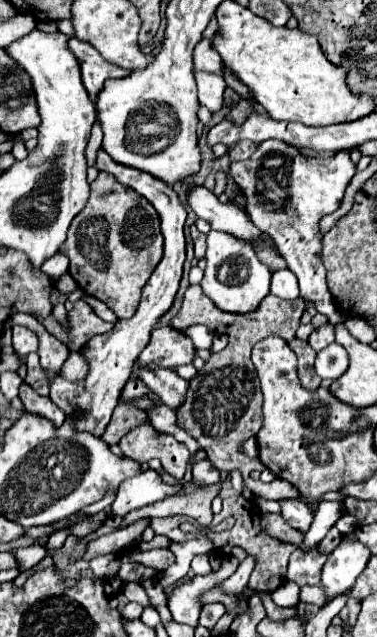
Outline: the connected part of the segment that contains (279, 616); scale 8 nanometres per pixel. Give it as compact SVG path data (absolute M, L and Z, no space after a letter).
M263 595L262 602L266 610L266 617L274 621L283 621L289 618L297 617L296 607L281 608L274 604L270 595Z

